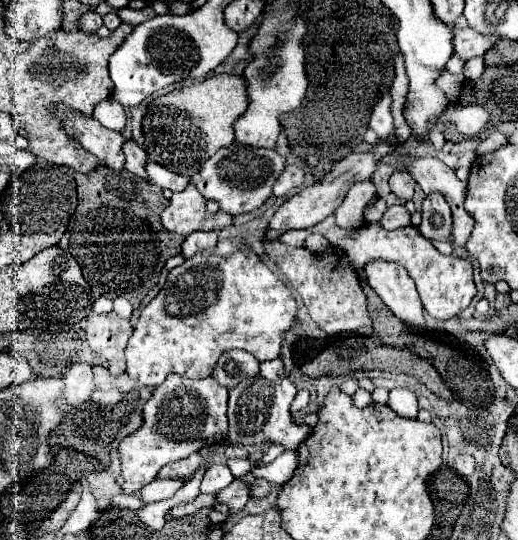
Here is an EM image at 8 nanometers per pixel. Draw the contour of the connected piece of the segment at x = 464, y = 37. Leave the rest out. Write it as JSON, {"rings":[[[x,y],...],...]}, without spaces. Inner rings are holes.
{"rings":[[[463,28],[463,30],[453,30],[453,46],[455,46],[455,54],[461,60],[469,60],[473,56],[483,56],[495,42],[499,40],[499,36],[485,36],[479,34],[473,28]]]}

